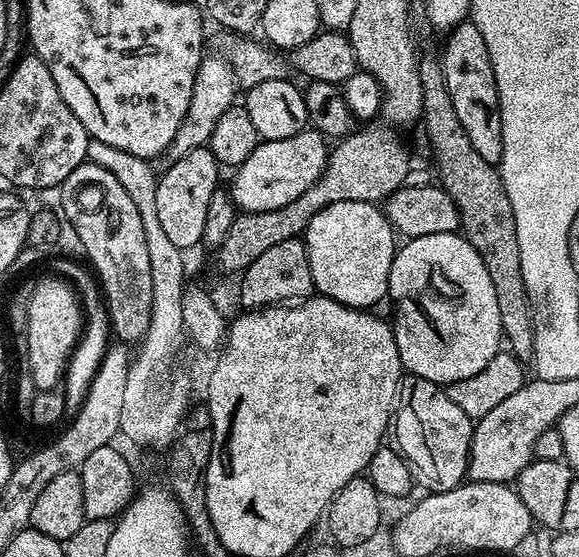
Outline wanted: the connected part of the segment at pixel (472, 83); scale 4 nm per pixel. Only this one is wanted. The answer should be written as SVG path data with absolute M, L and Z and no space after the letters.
M467 19L461 25L449 30L446 50L441 50L443 74L446 76L448 95L456 109L461 126L468 133L472 147L489 164L497 166L502 160L502 124L498 110L498 92L496 75L492 71L492 59L488 55L488 46L484 44L484 35Z

